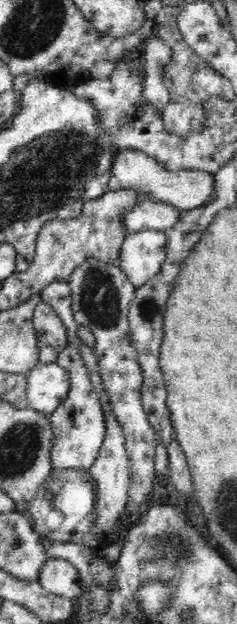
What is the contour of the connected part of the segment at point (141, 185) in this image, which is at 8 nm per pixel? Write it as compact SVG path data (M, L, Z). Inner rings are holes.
M126 150L115 153L111 167L112 176L116 177L121 190L135 194L144 194L152 202L171 205L179 211L191 210L206 203L212 190L212 175L206 171L195 171L188 168L180 171L169 171L165 165L144 150Z

